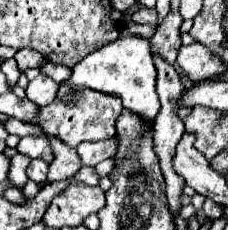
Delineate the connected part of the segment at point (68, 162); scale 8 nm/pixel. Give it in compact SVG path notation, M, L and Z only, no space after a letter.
M46 136L46 140L50 142L50 148L54 152L54 160L50 164L48 180L50 182L68 180L74 172L80 170L80 158L78 158L76 150L74 148L68 148L68 144L56 140L54 136Z

